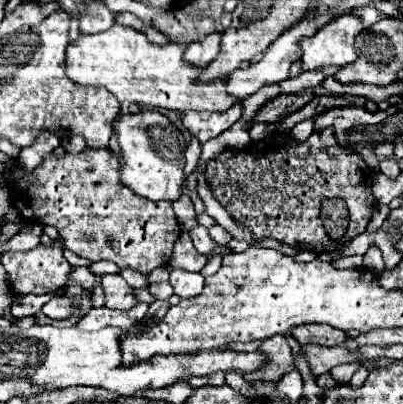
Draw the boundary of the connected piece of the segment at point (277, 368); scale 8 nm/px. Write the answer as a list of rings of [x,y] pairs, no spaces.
[[[275,335],[265,339],[257,351],[267,357],[267,363],[254,372],[244,373],[247,374],[244,377],[250,383],[256,381],[277,383],[295,369],[291,347],[285,335]]]

